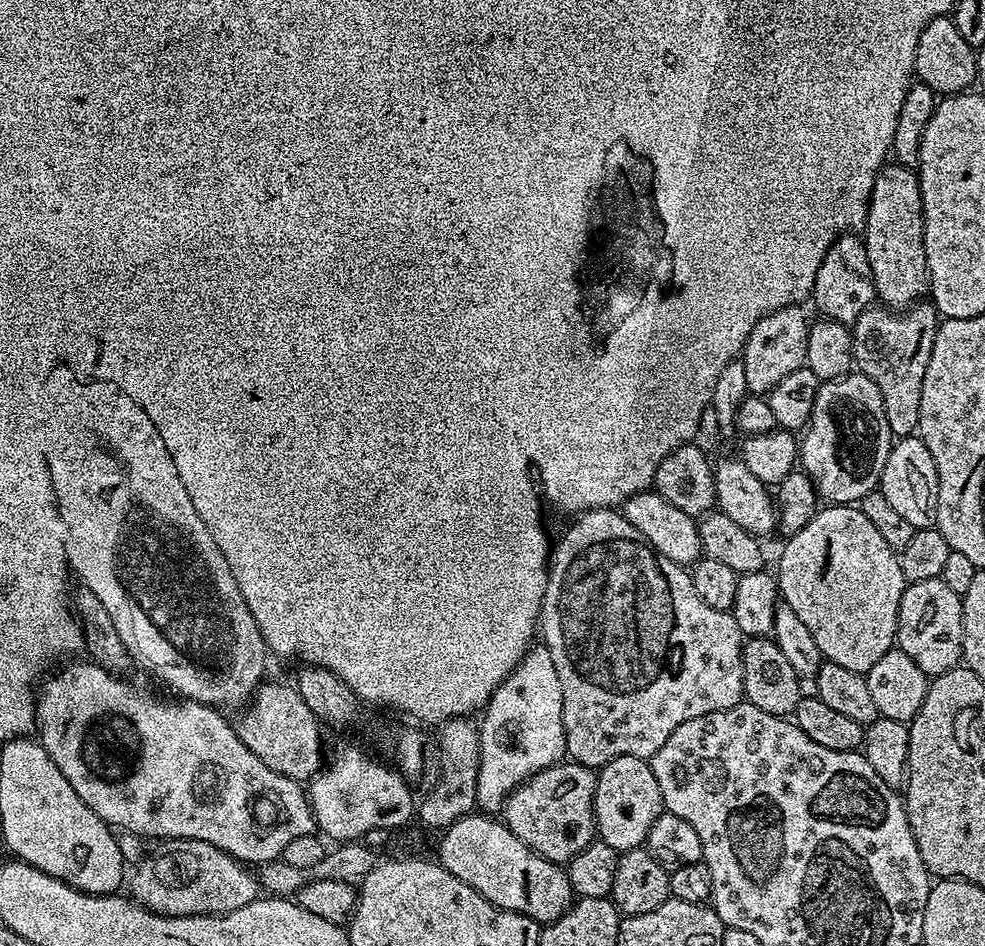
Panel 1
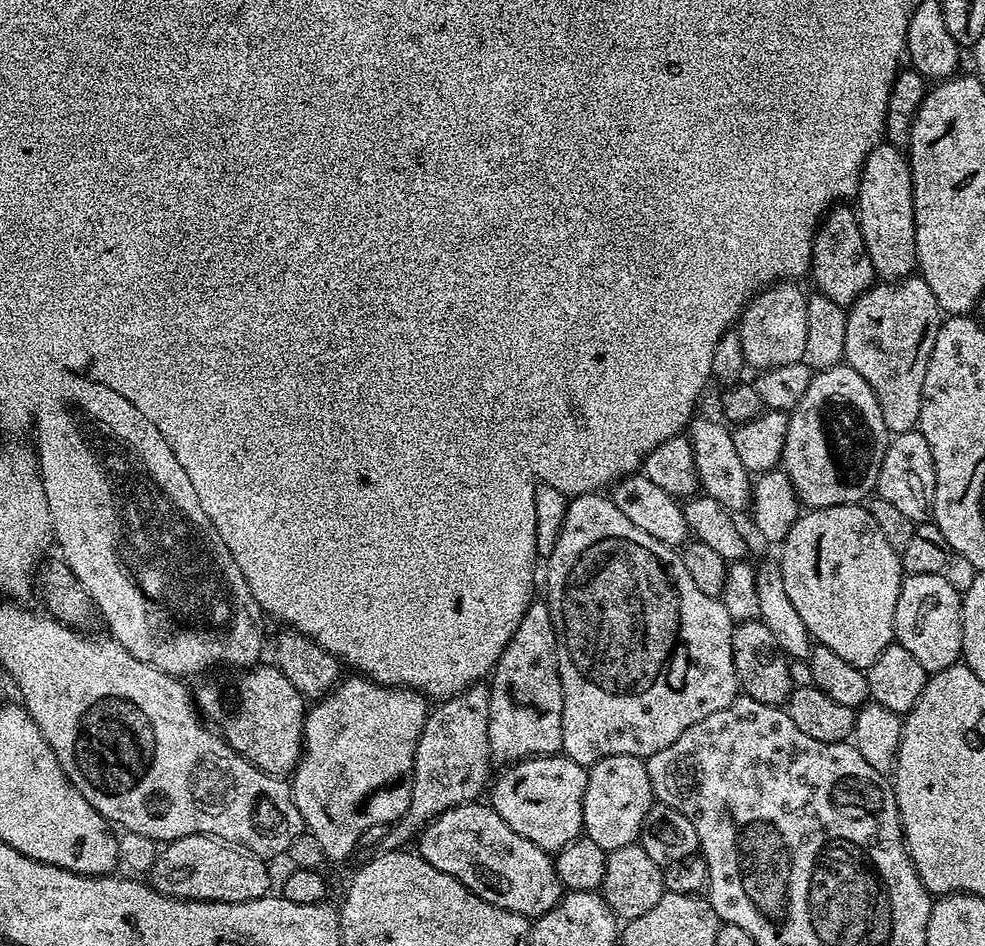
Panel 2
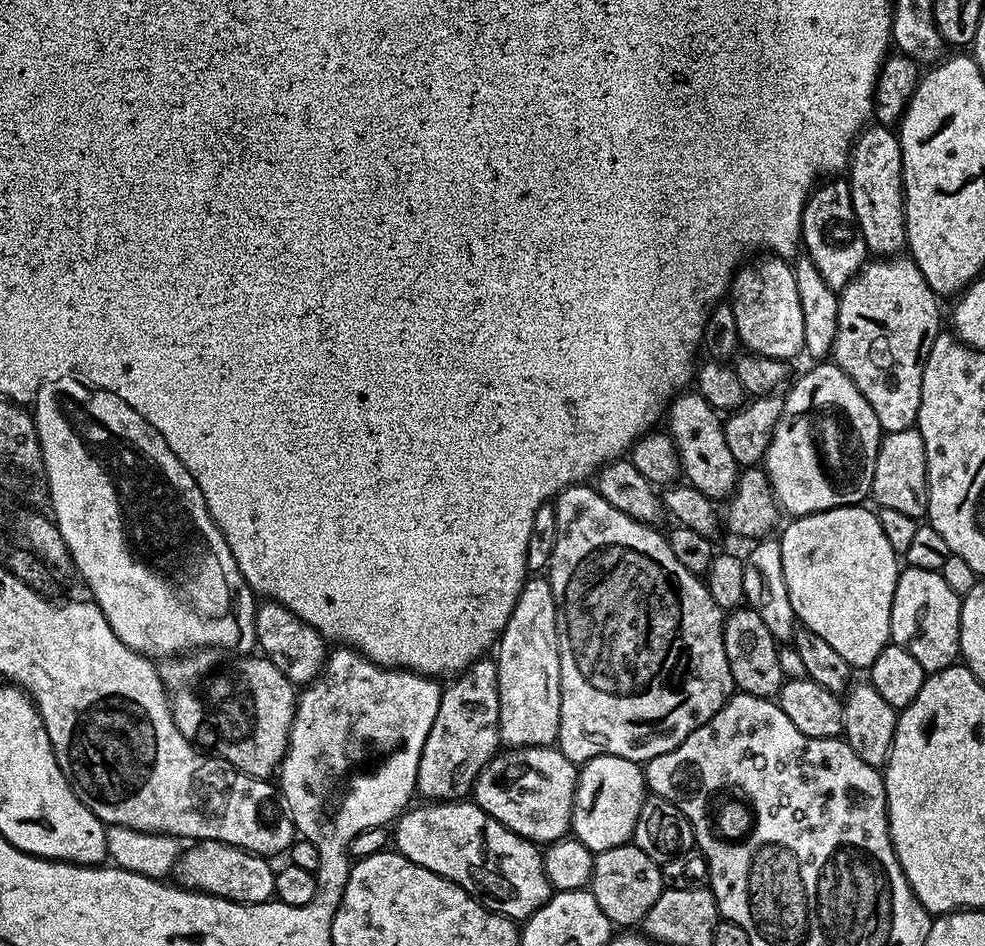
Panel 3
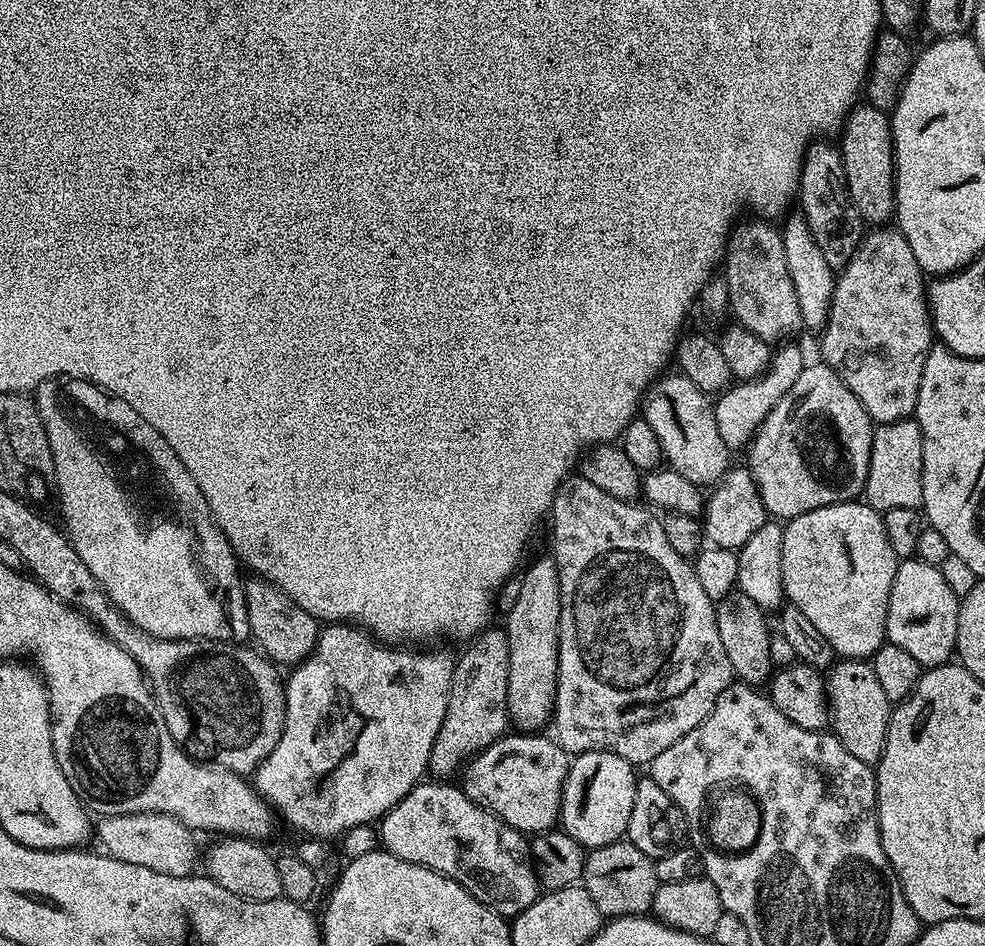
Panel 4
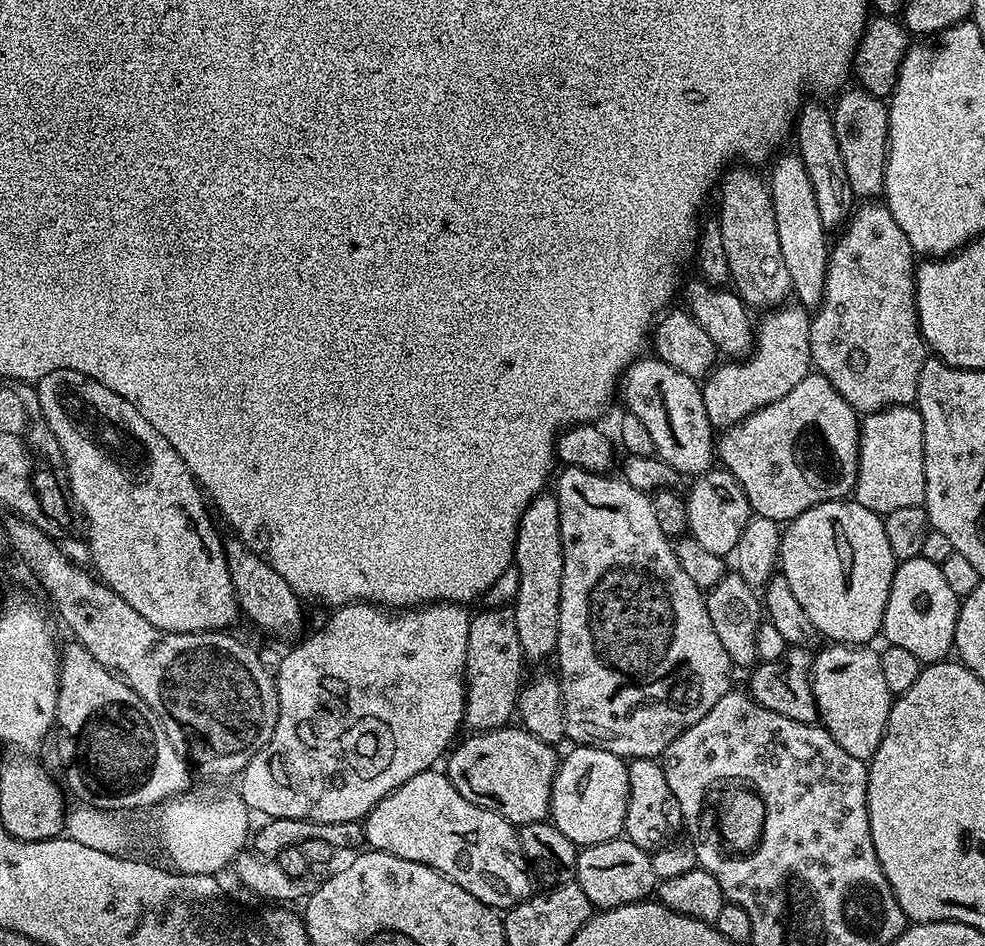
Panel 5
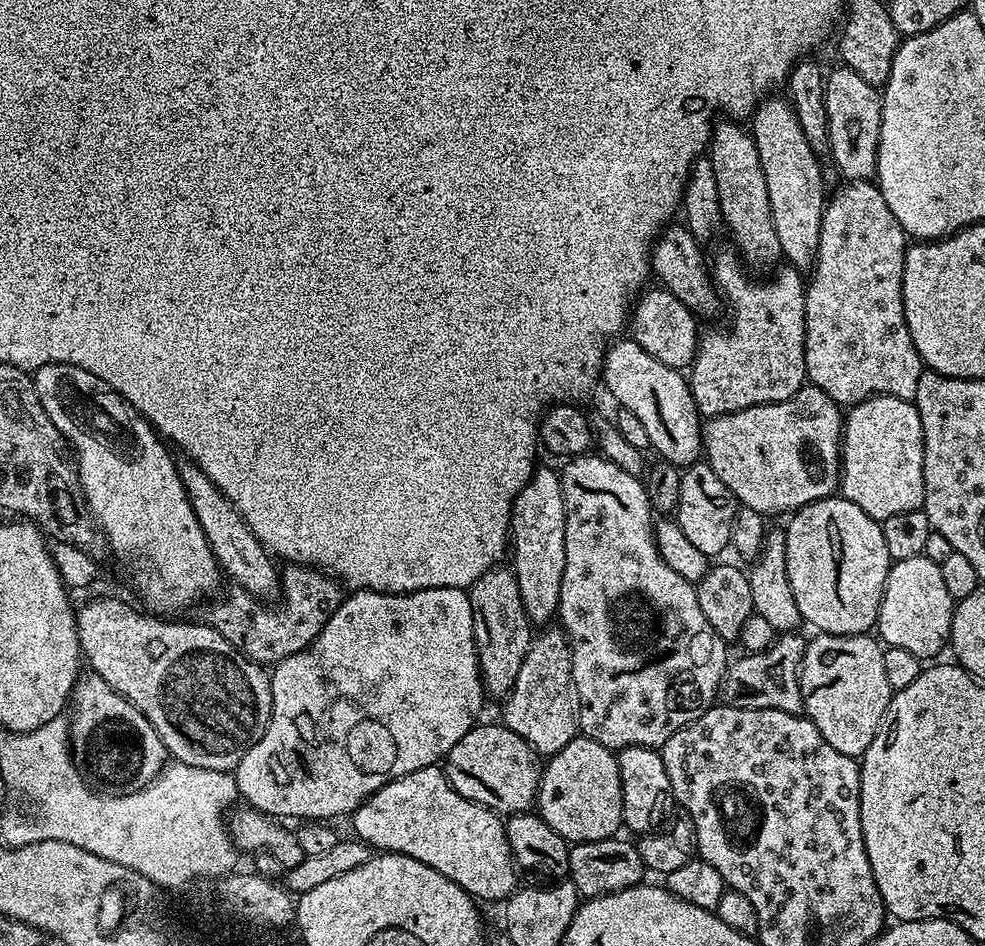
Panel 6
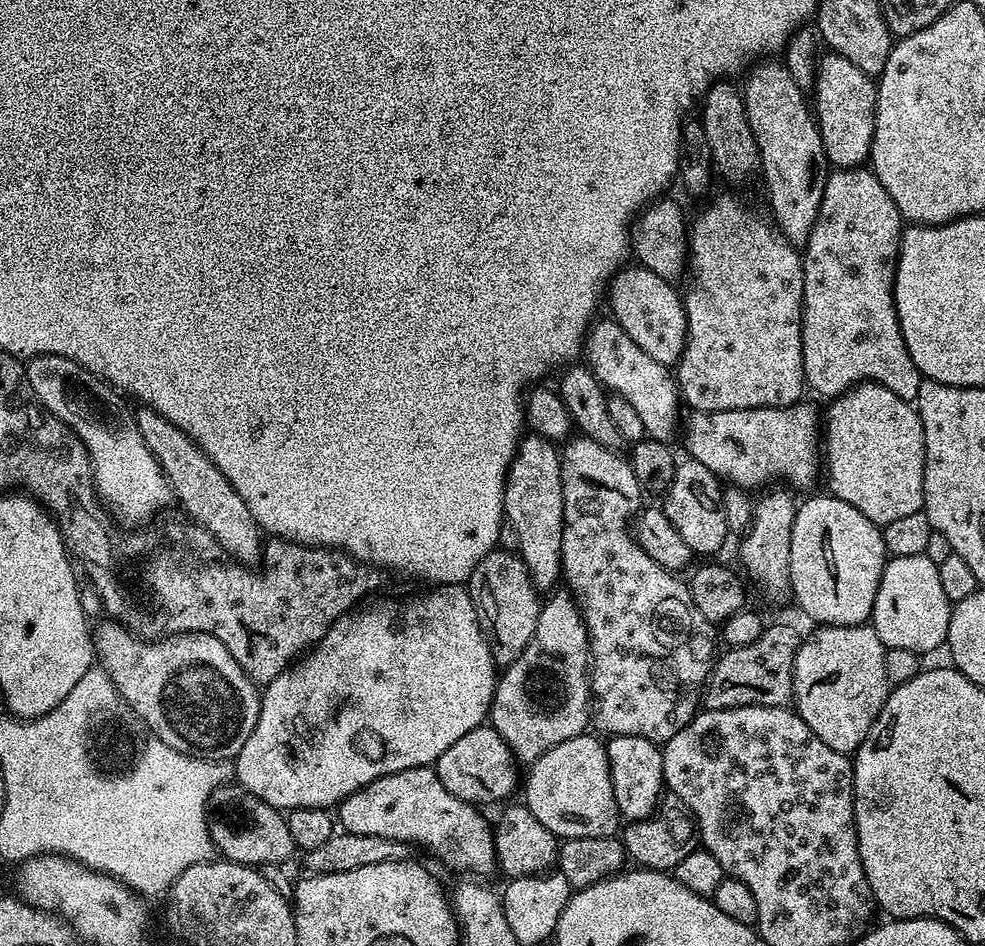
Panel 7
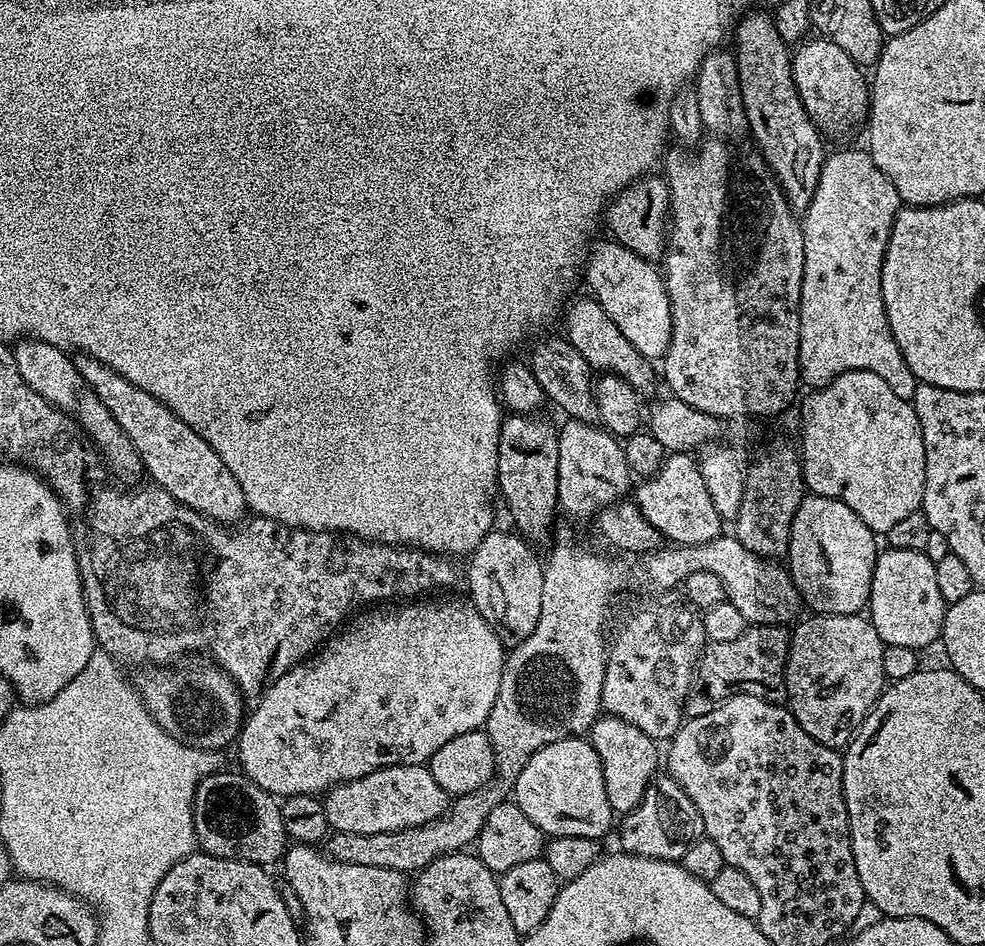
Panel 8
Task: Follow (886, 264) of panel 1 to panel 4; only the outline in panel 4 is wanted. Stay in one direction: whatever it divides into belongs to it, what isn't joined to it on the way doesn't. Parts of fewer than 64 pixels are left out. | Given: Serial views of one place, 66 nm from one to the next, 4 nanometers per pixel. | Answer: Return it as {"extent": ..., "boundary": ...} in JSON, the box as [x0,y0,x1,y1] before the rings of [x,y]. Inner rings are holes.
{"extent":[840,103,896,225],"boundary":[[[861,103],[848,113],[840,138],[840,161],[846,170],[850,198],[869,225],[887,225],[884,223],[893,219],[896,210],[896,153],[892,150],[892,121],[889,113],[878,110],[870,103]]]}

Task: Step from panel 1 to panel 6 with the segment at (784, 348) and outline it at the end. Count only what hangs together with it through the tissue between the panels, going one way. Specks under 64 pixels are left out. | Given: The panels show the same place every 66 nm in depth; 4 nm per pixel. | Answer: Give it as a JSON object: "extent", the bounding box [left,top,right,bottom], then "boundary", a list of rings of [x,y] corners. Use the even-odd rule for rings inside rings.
{"extent":[708,118,781,265],"boundary":[[[730,118],[717,121],[713,125],[708,147],[708,157],[718,186],[723,225],[729,228],[736,244],[735,249],[747,263],[775,265],[781,259],[781,247],[770,214],[765,171],[762,170],[751,133],[737,124],[737,121]]]}

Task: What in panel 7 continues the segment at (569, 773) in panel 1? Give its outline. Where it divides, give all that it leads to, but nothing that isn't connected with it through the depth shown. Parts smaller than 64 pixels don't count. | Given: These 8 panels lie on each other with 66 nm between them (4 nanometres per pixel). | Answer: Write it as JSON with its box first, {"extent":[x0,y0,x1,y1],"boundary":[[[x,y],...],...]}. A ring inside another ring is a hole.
{"extent":[434,726,518,806],"boundary":[[[481,726],[470,730],[470,734],[462,734],[462,738],[458,738],[458,742],[446,750],[446,754],[436,759],[434,767],[442,786],[446,786],[450,794],[473,806],[485,806],[484,804],[492,804],[495,800],[507,801],[507,796],[518,788],[516,755],[502,734],[498,734],[498,730],[491,726]]]}

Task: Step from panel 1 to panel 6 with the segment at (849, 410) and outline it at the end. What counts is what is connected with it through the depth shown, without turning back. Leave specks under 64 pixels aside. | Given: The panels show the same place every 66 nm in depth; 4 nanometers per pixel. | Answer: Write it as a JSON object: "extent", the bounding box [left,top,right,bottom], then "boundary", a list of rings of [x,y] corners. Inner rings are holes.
{"extent":[702,386,842,518],"boundary":[[[805,386],[799,388],[790,398],[786,398],[777,404],[759,404],[758,406],[750,406],[746,410],[711,417],[702,428],[702,452],[706,457],[706,463],[714,470],[714,474],[718,474],[718,478],[722,478],[722,482],[726,482],[726,486],[743,507],[760,512],[766,518],[772,518],[772,516],[778,515],[779,512],[791,514],[796,509],[804,508],[808,504],[813,504],[819,500],[827,500],[840,487],[840,473],[842,471],[842,408],[841,405],[833,402],[830,394],[826,394],[822,389]]]}

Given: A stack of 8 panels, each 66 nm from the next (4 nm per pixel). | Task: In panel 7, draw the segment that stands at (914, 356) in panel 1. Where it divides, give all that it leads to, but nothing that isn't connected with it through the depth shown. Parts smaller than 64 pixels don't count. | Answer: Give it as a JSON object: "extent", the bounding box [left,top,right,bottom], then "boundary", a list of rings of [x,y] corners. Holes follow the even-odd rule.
{"extent":[802,167,922,401],"boundary":[[[871,167],[836,168],[829,171],[822,194],[822,206],[810,230],[810,238],[802,248],[802,362],[804,379],[811,391],[813,388],[827,398],[835,398],[847,392],[854,384],[871,382],[894,390],[898,398],[915,401],[922,377],[906,350],[892,293],[901,231],[902,217],[898,206],[894,206],[894,198],[890,198],[886,186],[878,182]]]}

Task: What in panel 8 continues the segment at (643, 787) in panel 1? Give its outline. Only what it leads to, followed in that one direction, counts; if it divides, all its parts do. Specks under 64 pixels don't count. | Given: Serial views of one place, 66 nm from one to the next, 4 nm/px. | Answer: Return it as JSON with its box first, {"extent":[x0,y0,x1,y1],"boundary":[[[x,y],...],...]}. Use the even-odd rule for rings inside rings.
{"extent":[514,736,614,840],"boundary":[[[571,736],[562,742],[550,742],[550,746],[542,746],[522,766],[522,774],[518,774],[514,789],[514,803],[549,837],[577,836],[600,840],[614,828],[614,813],[610,806],[610,798],[606,798],[606,778],[602,774],[600,756],[594,750],[591,739]]]}

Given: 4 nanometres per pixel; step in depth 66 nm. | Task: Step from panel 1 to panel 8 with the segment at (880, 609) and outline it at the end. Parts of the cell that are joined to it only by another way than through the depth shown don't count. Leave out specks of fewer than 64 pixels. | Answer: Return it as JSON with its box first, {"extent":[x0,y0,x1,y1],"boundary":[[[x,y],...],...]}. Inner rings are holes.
{"extent":[786,495,878,616],"boundary":[[[805,495],[803,502],[798,506],[798,514],[794,514],[794,522],[790,530],[790,546],[786,557],[786,567],[792,576],[792,581],[800,591],[801,601],[812,607],[816,614],[829,616],[830,614],[850,614],[851,616],[863,613],[868,606],[870,586],[874,578],[874,566],[878,555],[876,548],[877,533],[872,532],[842,502],[825,496]]]}

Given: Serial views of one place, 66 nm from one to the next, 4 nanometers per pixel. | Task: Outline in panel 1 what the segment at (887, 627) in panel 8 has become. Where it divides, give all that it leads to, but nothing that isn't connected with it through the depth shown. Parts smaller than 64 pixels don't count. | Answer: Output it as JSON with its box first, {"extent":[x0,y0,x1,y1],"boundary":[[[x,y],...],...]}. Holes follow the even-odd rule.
{"extent":[896,579,964,678],"boundary":[[[940,579],[909,583],[902,594],[896,623],[896,644],[929,678],[961,663],[964,655],[964,601]]]}

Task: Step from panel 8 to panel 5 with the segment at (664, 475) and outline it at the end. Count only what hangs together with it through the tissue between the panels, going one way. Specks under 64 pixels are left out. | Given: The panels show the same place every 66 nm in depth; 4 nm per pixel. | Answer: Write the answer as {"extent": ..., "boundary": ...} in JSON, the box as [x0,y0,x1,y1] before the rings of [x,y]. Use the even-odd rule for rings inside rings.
{"extent":[686,466,754,557],"boundary":[[[716,466],[707,472],[700,473],[691,481],[692,489],[686,493],[688,512],[687,531],[691,539],[698,542],[710,554],[731,557],[736,550],[736,543],[746,530],[746,522],[754,513],[742,486],[723,467]]]}

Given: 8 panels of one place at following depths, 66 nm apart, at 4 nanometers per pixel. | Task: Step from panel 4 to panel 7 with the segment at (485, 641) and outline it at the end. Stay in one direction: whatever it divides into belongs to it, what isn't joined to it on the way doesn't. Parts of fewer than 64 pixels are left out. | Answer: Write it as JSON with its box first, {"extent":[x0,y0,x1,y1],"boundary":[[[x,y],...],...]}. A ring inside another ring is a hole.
{"extent":[466,550,542,665],"boundary":[[[497,550],[486,554],[486,558],[478,562],[472,577],[466,581],[466,587],[472,596],[480,628],[484,631],[497,665],[512,664],[514,658],[526,650],[530,638],[534,638],[540,617],[542,596],[534,586],[532,576],[515,551]]]}

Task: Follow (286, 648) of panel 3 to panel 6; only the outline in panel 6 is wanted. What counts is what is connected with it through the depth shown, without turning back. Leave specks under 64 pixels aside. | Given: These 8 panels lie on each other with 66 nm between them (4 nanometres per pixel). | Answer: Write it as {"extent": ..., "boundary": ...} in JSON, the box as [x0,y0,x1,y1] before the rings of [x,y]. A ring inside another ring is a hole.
{"extent":[174,452,282,600],"boundary":[[[181,452],[177,453],[174,459],[179,470],[179,477],[182,478],[182,484],[186,487],[187,497],[190,498],[190,504],[194,508],[194,514],[198,517],[199,525],[202,526],[207,541],[210,542],[211,550],[220,564],[221,571],[224,571],[227,577],[229,575],[237,587],[246,590],[251,596],[255,596],[256,599],[270,600],[272,596],[273,598],[277,597],[282,586],[282,578],[279,567],[276,568],[273,564],[275,561],[271,553],[258,542],[254,532],[243,520],[242,516],[238,514],[237,508],[214,486],[210,478],[207,478],[205,472],[196,463]]]}

